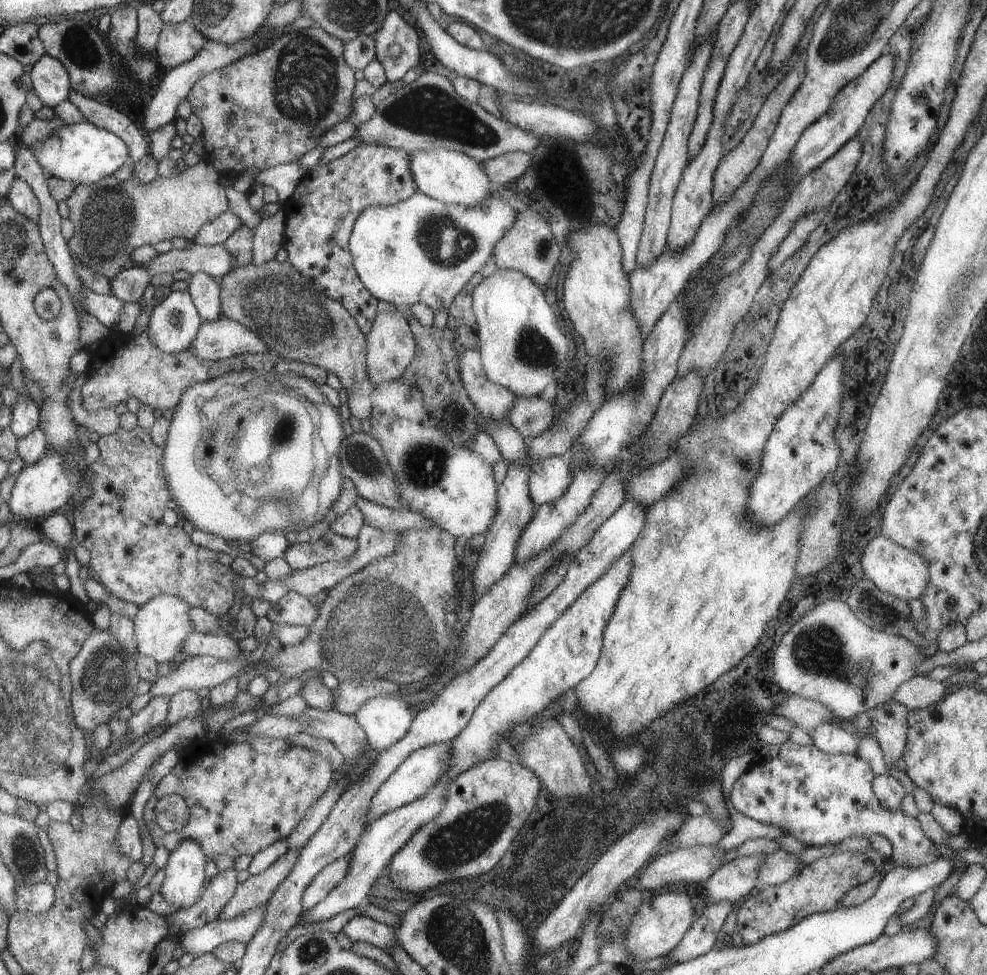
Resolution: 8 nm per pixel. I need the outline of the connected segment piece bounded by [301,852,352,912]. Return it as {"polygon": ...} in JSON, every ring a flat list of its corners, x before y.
{"polygon":[[352,852,327,864,316,874,303,892,301,903,304,912,316,906,321,900,324,900,330,894,330,891,344,880,349,869,351,854]]}

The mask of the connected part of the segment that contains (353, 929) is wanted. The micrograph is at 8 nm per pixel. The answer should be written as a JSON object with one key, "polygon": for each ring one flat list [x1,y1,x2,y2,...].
{"polygon":[[356,915,348,920,342,930,352,943,356,941,368,942,368,944,374,944,374,946,386,950,386,952,389,952,394,945,400,945,392,926,380,923,370,917]]}

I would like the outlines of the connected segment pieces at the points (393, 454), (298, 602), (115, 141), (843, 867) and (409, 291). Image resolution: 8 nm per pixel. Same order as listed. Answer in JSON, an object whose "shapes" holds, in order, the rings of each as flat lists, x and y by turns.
{"shapes":[[[400,378,381,382,373,389,372,403,372,414,370,418,368,418,371,422,371,430,369,433,372,435,372,438,375,438,382,445,382,458,388,461,393,471,393,479,399,488,400,500,403,504,407,505,412,511,423,514,426,518,432,520,434,525,443,531,449,532,452,536,455,536,457,540,470,538,471,536,476,536,476,534,486,534,486,532,490,530,494,518,496,518,499,502,499,498,496,498,496,490,500,490,498,486,496,486,496,482,494,482,494,474,492,474,490,465,486,464,486,461,472,447,456,447,450,439,450,434,446,433,446,431,438,427,438,425,435,425,438,424,438,422,431,419,431,414,425,407,423,392,417,386,409,385]],[[290,591,280,601,272,604,266,616,279,625,294,624,308,627,313,624,318,613,318,607,312,606,307,596]],[[92,121,67,124,43,143,32,147,46,172,54,177,74,181,77,185,97,183,112,177,124,164,130,163,130,145,121,135]],[[842,852,827,857,816,859,811,864,804,866,788,881,781,885,768,885,765,890,759,891,755,896,745,899,737,914,735,930,742,936,744,945,753,945,766,936,784,932,796,926,800,921,814,913,833,911,841,906,844,895,855,886,869,881,876,874,874,864,862,853]],[[420,191,393,205,372,205,362,212,353,225,352,236,349,238,353,265,370,294,380,302,388,302,403,311,415,304,426,304,434,311,448,310,457,294,473,278,473,274,486,270,486,266,494,262,496,244,512,228,519,207,514,201,492,197,484,204,473,207,453,205,430,198]]]}

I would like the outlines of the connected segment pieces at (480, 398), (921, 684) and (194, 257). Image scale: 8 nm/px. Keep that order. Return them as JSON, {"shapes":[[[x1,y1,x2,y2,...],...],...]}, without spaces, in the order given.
{"shapes":[[[478,346,460,353,458,368,461,381,480,414,487,419,508,419,513,408,515,394,501,384,492,382,485,373]],[[918,674,897,688,893,700,909,709,923,709,942,699,947,688,942,681]],[[223,244,217,245,196,245,188,249,170,249,165,253,158,253,156,257,144,264,139,264,138,267,143,266,146,272,150,273,153,277,155,274,161,272,174,273,176,270,186,270,191,275,198,271,204,271,216,278,223,278,225,274,233,268,235,260,233,254]]]}

